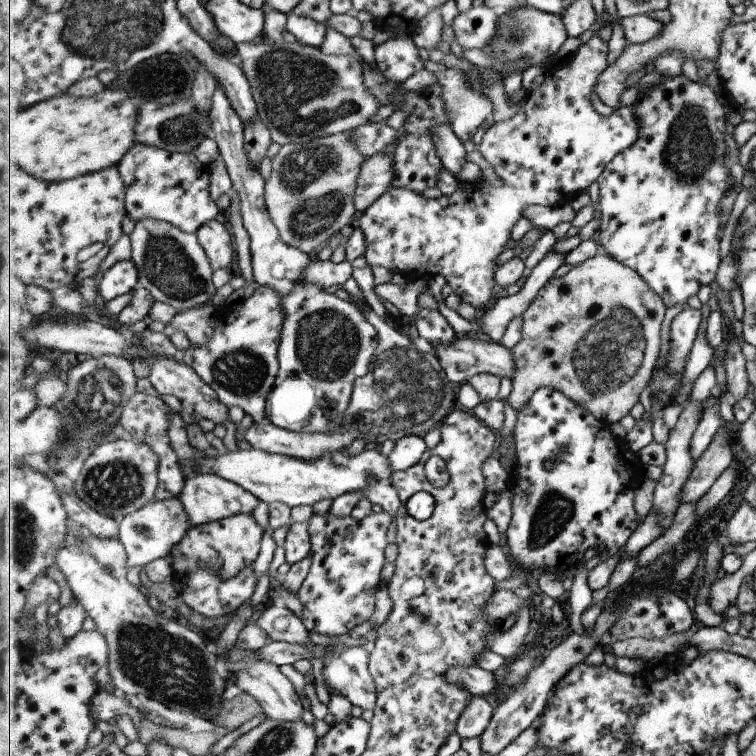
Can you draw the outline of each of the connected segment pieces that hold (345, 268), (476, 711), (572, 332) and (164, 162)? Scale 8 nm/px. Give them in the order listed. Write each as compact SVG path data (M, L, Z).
M317 259L316 262L311 262L307 266L306 275L303 278L311 284L331 288L331 286L345 284L353 276L353 272L355 272L353 268L351 262L347 260L335 264L329 260L321 261Z
M472 696L469 706L463 711L456 731L462 738L480 737L487 730L496 711L493 699L485 696Z
M602 251L597 256L573 267L567 274L558 278L553 277L543 286L532 306L529 306L529 310L523 316L520 341L512 348L517 370L515 370L515 378L512 380L512 390L507 402L517 412L521 412L541 387L553 387L559 389L559 392L567 393L567 396L573 398L577 404L581 404L591 414L595 414L597 420L603 420L603 422L608 422L610 425L619 424L621 418L631 415L631 411L637 406L639 398L641 398L641 392L647 388L647 384L650 384L649 380L652 380L655 373L657 362L659 362L659 352L661 352L661 324L665 320L665 312L667 312L666 301L651 288L650 284L645 282L643 276Z
M135 143L118 167L127 186L127 215L136 222L155 218L193 234L221 215L216 201L211 200L209 194L211 170L193 153L169 152L164 148Z

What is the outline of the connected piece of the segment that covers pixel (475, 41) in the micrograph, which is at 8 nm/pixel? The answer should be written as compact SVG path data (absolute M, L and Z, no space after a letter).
M484 5L460 12L451 25L456 42L465 50L487 49L499 32L499 14L499 10Z

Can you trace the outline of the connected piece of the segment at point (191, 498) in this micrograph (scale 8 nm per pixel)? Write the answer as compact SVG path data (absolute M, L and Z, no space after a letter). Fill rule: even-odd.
M203 474L186 480L186 487L183 488L180 499L181 504L186 508L187 518L189 518L192 527L206 525L239 514L251 515L251 512L255 510L255 506L259 504L259 499L255 494L245 490L240 484L227 480L222 476Z

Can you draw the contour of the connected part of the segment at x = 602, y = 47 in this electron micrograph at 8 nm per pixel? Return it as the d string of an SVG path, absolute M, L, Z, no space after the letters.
M594 34L575 58L562 65L548 68L545 80L527 97L519 112L509 119L494 123L482 138L478 149L485 160L493 166L503 186L493 186L484 179L472 182L460 181L458 189L450 196L425 198L405 188L391 187L364 213L358 215L356 224L366 233L367 248L364 258L369 266L385 266L392 273L417 272L419 276L431 277L439 274L464 302L472 305L478 314L492 302L495 288L497 260L507 248L515 224L523 218L529 206L552 207L568 202L579 192L588 190L606 170L607 165L619 154L631 148L639 140L639 119L635 116L635 105L621 106L612 115L601 116L591 104L591 92L596 92L599 77L609 66L609 46Z

